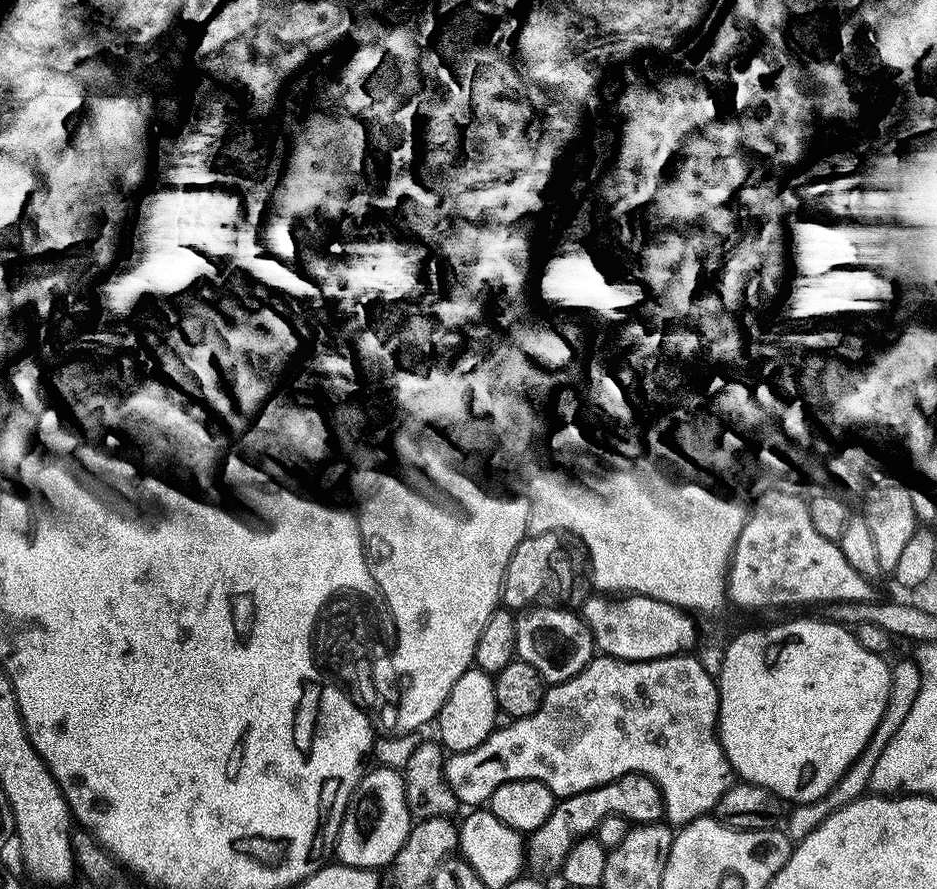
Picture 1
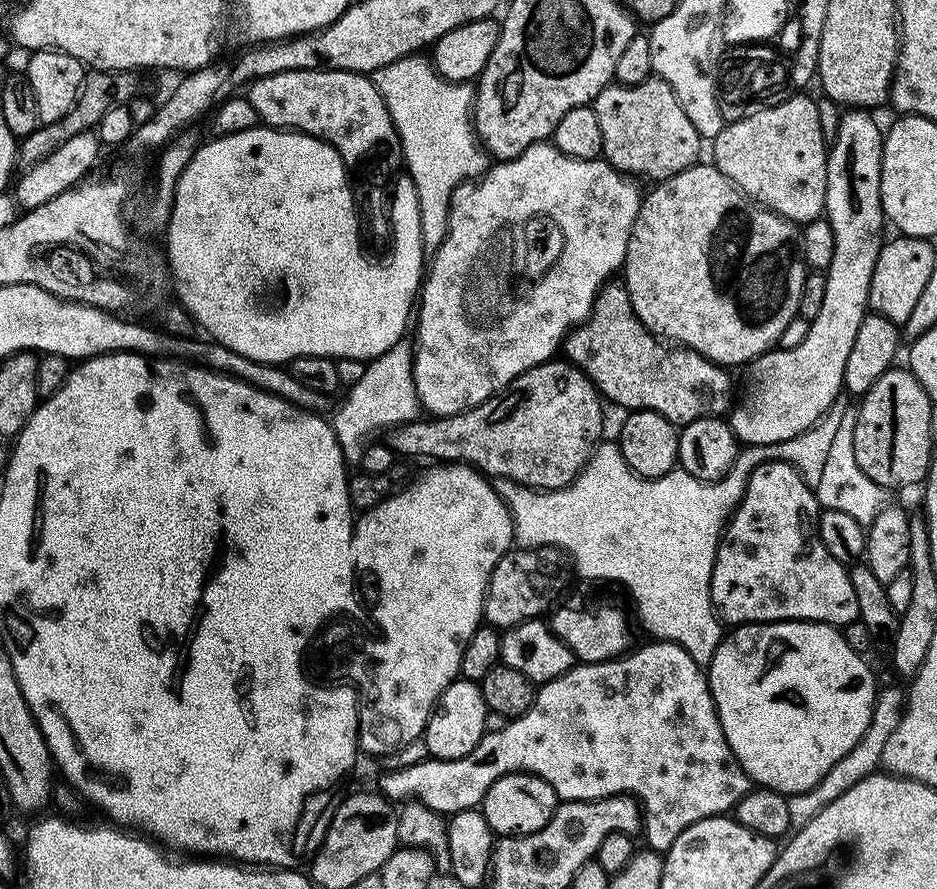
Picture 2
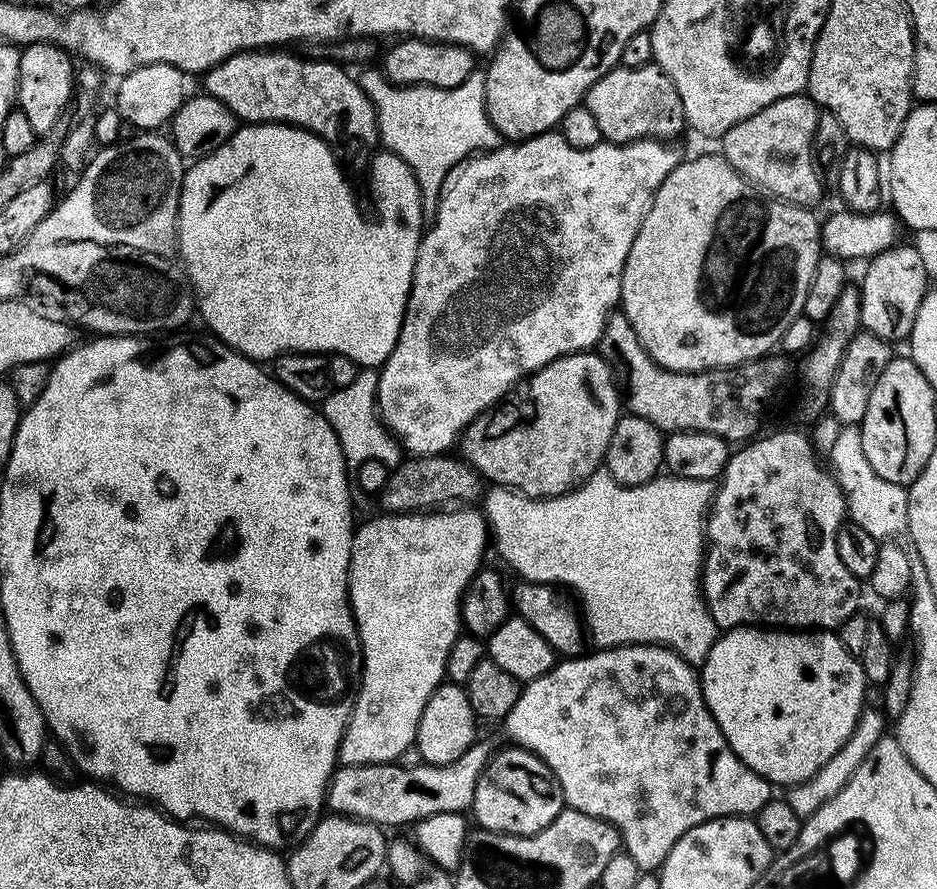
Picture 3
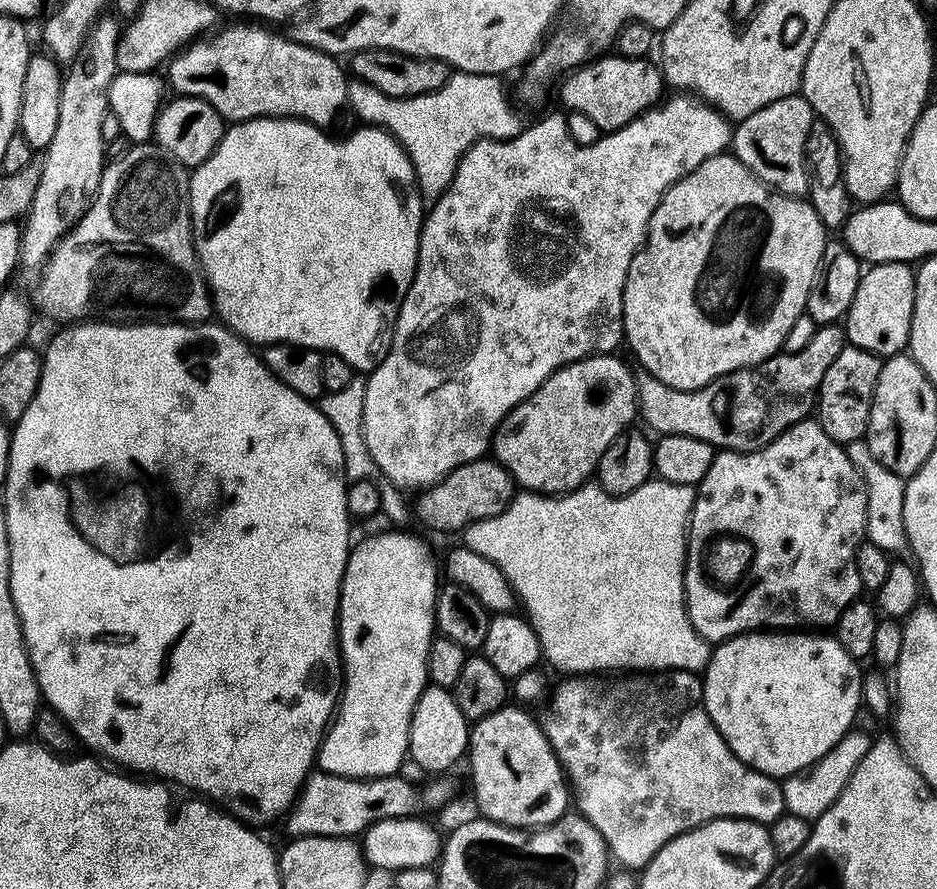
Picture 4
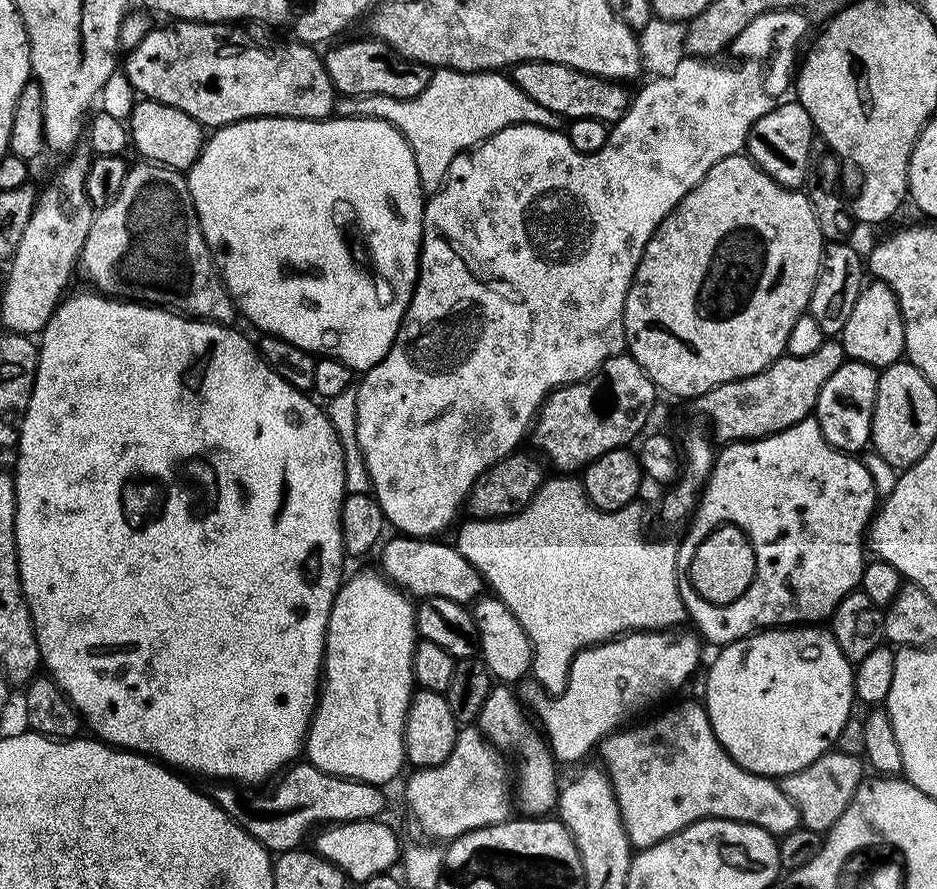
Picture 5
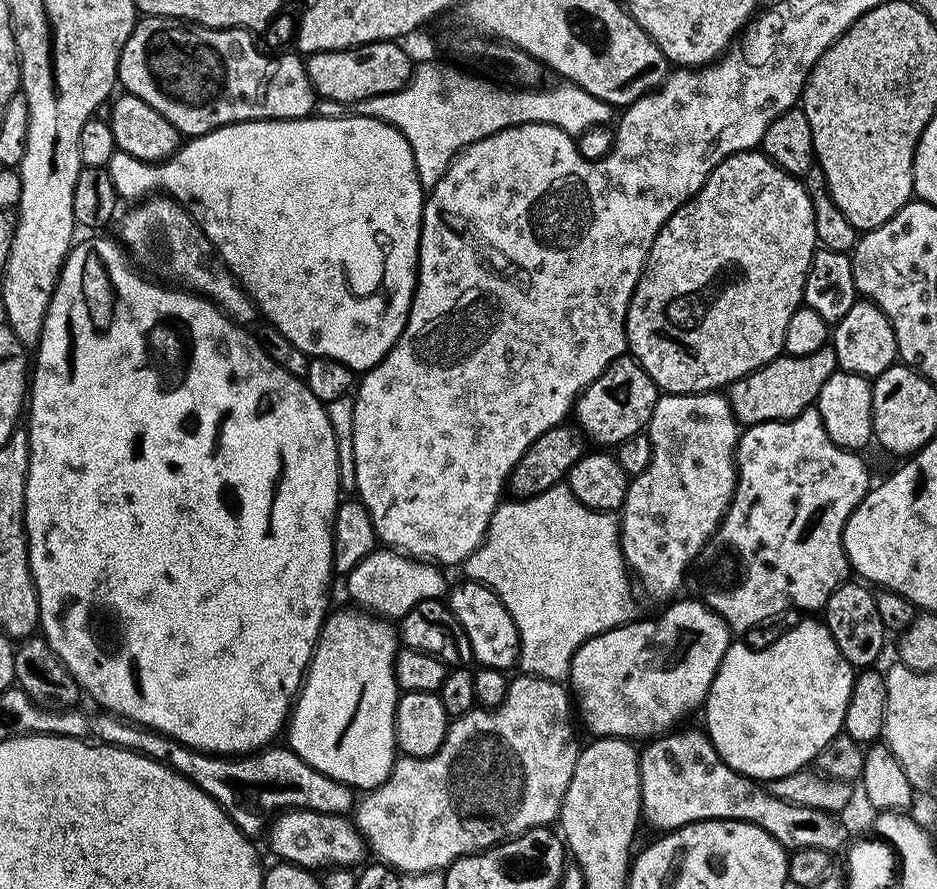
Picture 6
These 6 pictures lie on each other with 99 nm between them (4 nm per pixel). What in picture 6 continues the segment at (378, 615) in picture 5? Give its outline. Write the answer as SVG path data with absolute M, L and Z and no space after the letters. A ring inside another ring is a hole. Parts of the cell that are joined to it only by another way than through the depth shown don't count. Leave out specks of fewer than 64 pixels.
M347 606L341 612L329 611L324 618L324 624L320 627L320 637L316 639L316 649L312 652L312 660L308 663L308 670L304 673L304 683L300 685L299 693L292 705L290 719L286 725L287 747L298 754L314 770L334 778L338 782L348 785L353 790L371 790L378 787L392 773L392 766L398 759L396 747L396 731L394 730L394 718L396 717L396 701L398 689L396 686L396 654L398 651L398 632L387 619L374 616L370 612L363 611L355 606Z

